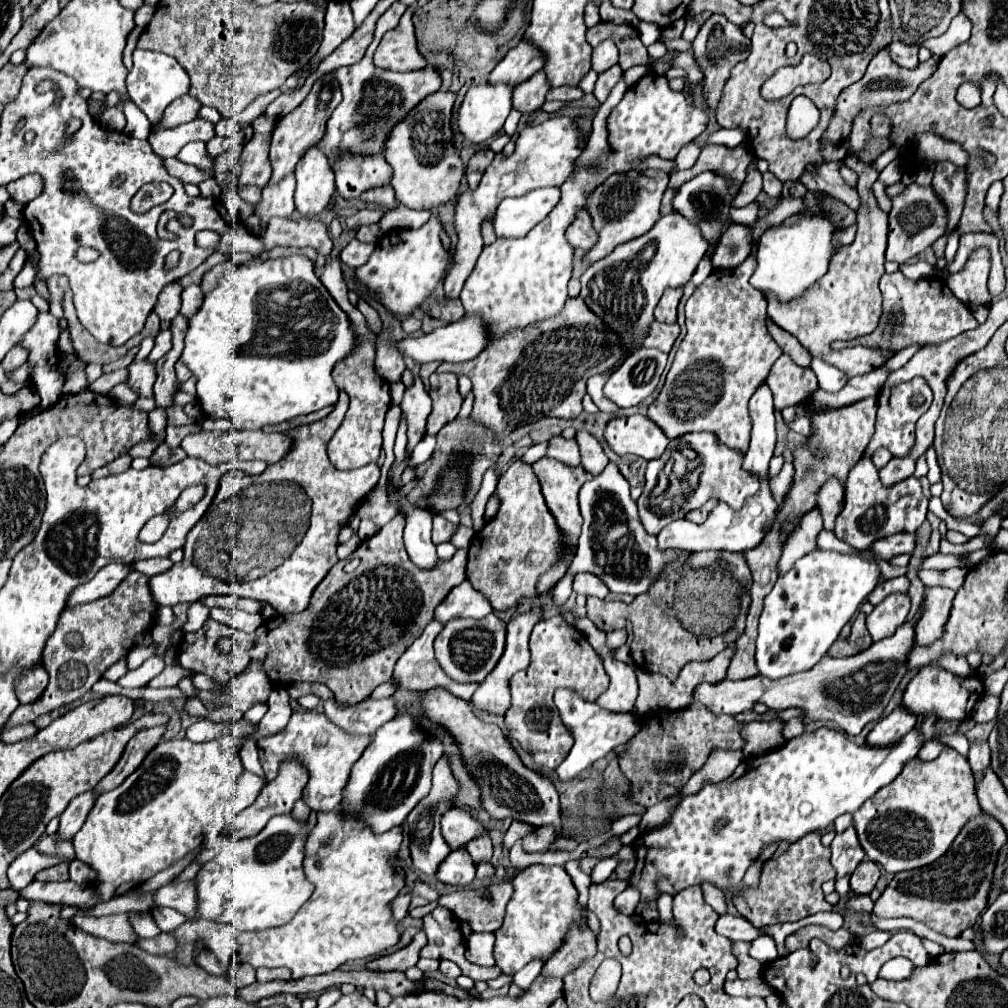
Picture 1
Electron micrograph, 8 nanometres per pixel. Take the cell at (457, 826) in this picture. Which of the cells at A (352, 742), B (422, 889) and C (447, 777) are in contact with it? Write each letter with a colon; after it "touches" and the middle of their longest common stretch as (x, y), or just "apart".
A: apart
B: apart
C: touches (441, 830)

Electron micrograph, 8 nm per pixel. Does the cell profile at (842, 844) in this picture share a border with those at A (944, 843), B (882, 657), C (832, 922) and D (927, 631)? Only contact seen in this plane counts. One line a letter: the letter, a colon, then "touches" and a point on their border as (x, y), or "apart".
A: touches (858, 841)
B: apart
C: apart
D: apart

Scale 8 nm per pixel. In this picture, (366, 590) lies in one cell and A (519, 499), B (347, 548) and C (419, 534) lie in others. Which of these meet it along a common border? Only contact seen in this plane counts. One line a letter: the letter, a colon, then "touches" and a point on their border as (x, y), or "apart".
A: touches (466, 562)
B: touches (356, 549)
C: touches (406, 550)

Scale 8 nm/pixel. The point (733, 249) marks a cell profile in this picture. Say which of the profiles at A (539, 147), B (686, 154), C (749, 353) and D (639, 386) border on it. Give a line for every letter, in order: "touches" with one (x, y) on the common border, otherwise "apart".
A: apart
B: apart
C: touches (734, 267)
D: apart

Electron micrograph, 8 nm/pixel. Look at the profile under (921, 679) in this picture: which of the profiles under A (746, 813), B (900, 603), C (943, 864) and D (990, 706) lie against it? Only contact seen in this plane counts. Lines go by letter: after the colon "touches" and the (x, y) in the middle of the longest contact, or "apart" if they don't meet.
A: touches (932, 713)
B: apart
C: apart
D: touches (975, 704)

